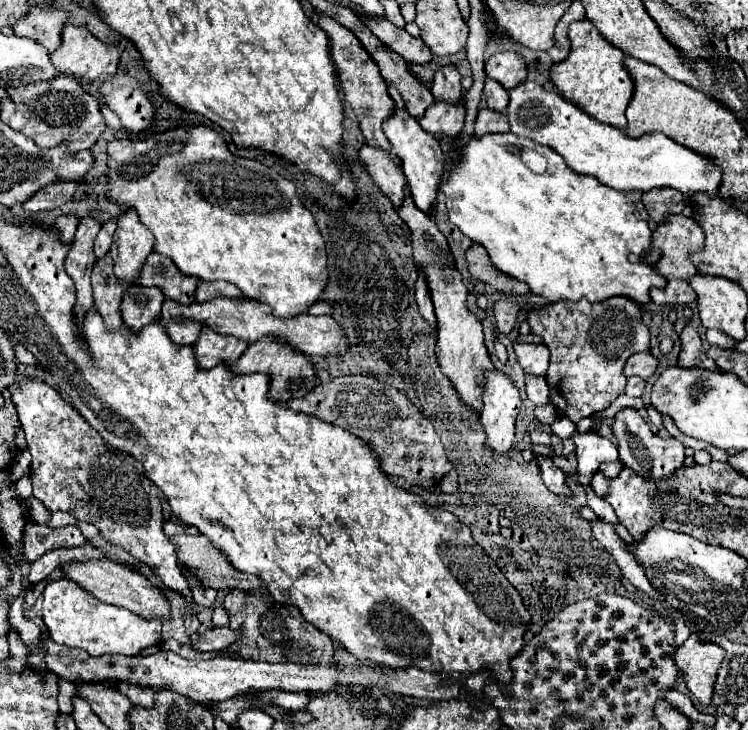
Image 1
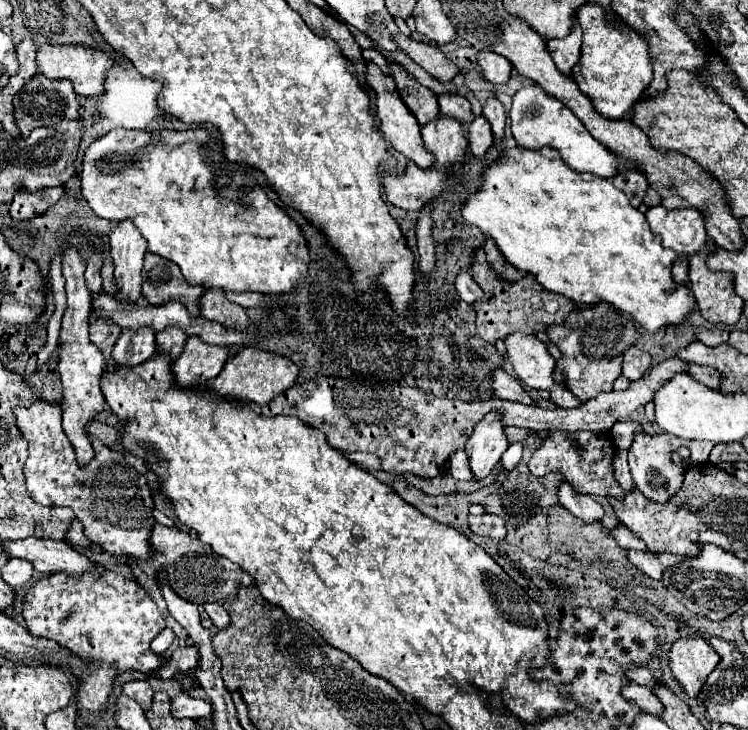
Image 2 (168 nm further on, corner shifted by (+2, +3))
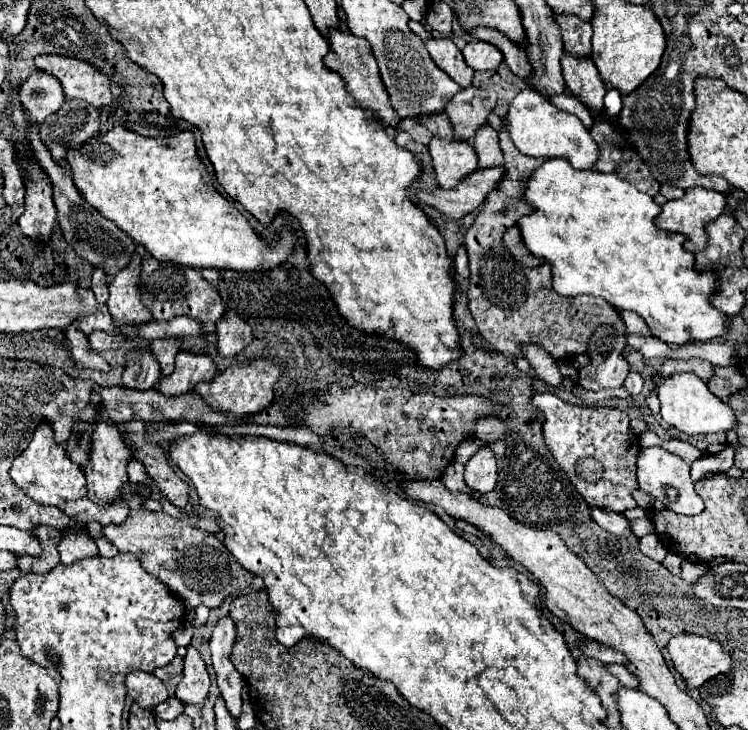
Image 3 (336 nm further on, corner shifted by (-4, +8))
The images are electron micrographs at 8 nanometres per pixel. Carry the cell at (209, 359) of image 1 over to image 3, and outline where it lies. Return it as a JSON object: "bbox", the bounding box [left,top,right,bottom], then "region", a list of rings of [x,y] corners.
{"bbox":[158,352,216,396],"region":[[[178,352],[174,372],[168,378],[162,378],[158,390],[166,396],[178,396],[192,390],[198,382],[208,382],[216,376],[216,364],[208,354],[196,352]]]}

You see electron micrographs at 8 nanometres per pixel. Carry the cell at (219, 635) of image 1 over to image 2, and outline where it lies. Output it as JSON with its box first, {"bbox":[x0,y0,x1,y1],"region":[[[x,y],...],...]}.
{"bbox":[162,645,198,681],"region":[[[186,645],[186,647],[174,649],[174,653],[170,655],[170,667],[166,667],[166,671],[162,671],[162,681],[170,679],[170,675],[174,675],[174,671],[194,669],[196,661],[198,661],[198,647]]]}

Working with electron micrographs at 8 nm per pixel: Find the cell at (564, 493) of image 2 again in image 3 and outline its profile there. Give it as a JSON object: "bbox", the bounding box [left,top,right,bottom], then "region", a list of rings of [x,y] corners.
{"bbox":[590,506,632,536],"region":[[[590,506],[590,516],[598,526],[602,526],[610,534],[616,534],[616,536],[630,536],[632,534],[628,528],[628,520],[622,514],[616,514],[608,508]]]}

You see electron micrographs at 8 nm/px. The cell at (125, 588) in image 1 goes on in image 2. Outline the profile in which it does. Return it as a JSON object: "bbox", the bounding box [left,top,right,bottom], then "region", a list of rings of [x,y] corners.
{"bbox":[2,539,104,575],"region":[[[18,539],[2,543],[8,557],[26,559],[36,571],[56,573],[64,571],[68,575],[80,575],[82,571],[104,571],[104,567],[92,563],[84,553],[74,551],[68,543],[56,539]]]}

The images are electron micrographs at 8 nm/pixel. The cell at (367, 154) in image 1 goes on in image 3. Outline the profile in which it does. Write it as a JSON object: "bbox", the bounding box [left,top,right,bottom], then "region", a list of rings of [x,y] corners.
{"bbox":[416,166,504,218],"region":[[[502,166],[478,168],[472,174],[468,174],[466,178],[462,178],[450,190],[444,190],[444,188],[436,188],[432,192],[418,190],[416,196],[420,202],[438,208],[440,212],[444,212],[450,218],[462,218],[486,200],[486,194],[496,188],[500,174],[504,174]]]}

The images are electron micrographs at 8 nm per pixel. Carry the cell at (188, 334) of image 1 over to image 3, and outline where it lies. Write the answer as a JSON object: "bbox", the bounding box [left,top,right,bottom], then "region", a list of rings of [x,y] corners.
{"bbox":[152,338,182,376],"region":[[[158,338],[158,340],[152,342],[154,356],[158,358],[164,376],[172,374],[172,370],[174,370],[174,358],[176,358],[180,346],[182,346],[182,342],[178,338]]]}

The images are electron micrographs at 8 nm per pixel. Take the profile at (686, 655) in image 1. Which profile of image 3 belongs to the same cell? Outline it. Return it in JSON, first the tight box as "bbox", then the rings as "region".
{"bbox":[668,634,732,690],"region":[[[678,634],[668,642],[668,650],[676,672],[682,674],[690,690],[732,668],[732,658],[706,636]]]}

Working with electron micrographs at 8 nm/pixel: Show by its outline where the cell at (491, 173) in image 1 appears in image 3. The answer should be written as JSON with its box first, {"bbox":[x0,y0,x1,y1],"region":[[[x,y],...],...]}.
{"bbox":[516,158,726,344],"region":[[[548,158],[540,168],[536,168],[528,182],[526,182],[526,188],[524,188],[524,200],[526,204],[532,208],[532,214],[526,214],[522,218],[518,218],[516,226],[520,228],[520,236],[522,236],[522,242],[526,244],[528,252],[534,254],[536,258],[544,258],[550,262],[552,266],[552,284],[554,284],[554,290],[562,296],[580,296],[580,294],[590,294],[590,296],[600,296],[604,298],[608,304],[612,304],[614,308],[620,308],[620,310],[632,310],[636,312],[650,328],[650,332],[660,338],[662,342],[666,344],[686,344],[690,340],[712,340],[712,338],[718,338],[724,334],[726,326],[726,314],[722,314],[720,310],[716,310],[712,304],[710,304],[710,294],[716,292],[716,276],[712,272],[702,272],[702,274],[696,274],[694,270],[694,256],[690,252],[686,252],[682,248],[682,242],[684,242],[684,236],[682,234],[672,234],[672,232],[664,232],[660,230],[658,226],[654,226],[654,218],[660,214],[660,206],[644,192],[640,192],[636,186],[628,184],[626,180],[618,178],[616,174],[604,174],[604,172],[598,172],[598,170],[576,170],[572,168],[572,164],[566,160],[566,158]]]}

